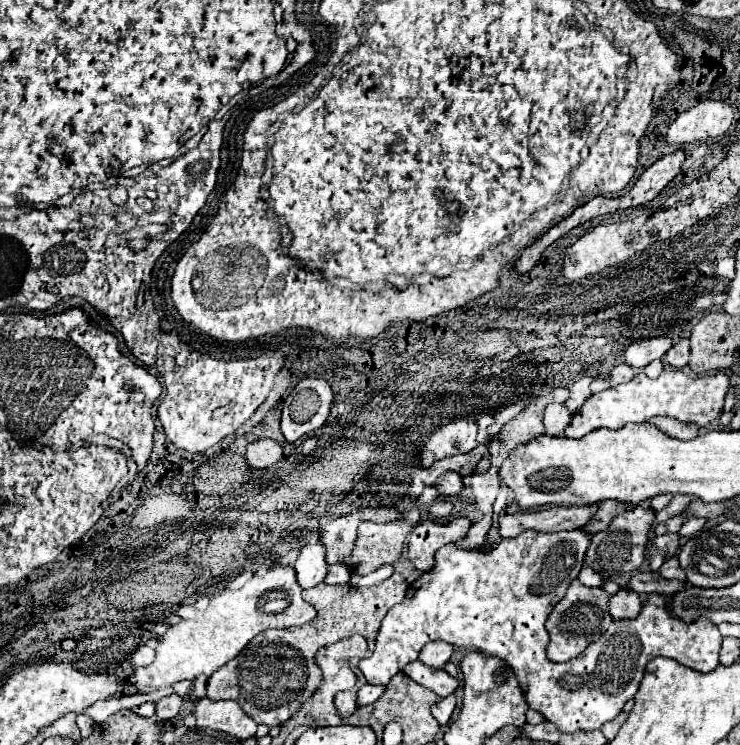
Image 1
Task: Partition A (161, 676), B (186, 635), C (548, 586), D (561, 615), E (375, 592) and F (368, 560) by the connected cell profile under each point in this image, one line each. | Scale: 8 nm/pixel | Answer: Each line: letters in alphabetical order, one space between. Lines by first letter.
A B
C
D
E
F

